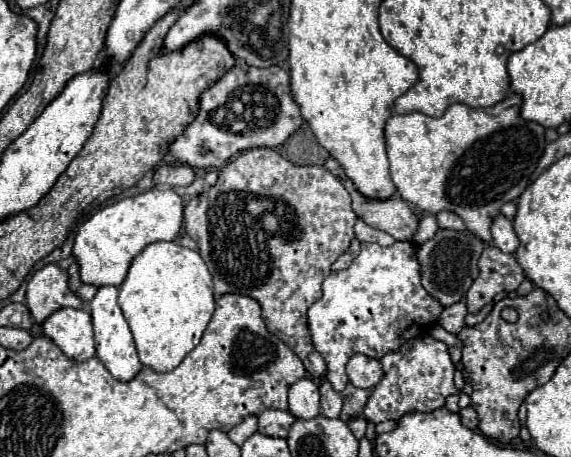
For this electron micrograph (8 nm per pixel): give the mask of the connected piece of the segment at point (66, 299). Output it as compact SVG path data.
M45 265L27 285L27 307L35 321L43 323L63 307L83 309L85 303L69 289L69 275L59 265Z

